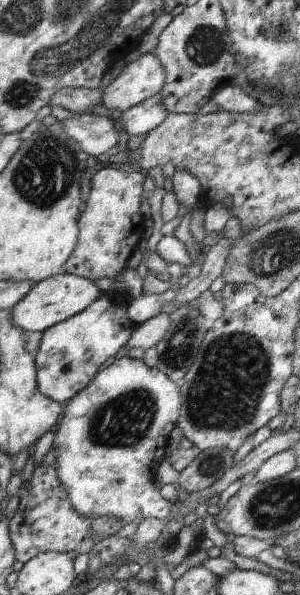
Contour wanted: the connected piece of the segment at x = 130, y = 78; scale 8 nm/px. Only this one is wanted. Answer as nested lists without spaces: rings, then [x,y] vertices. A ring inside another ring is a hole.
[[[143,54],[103,89],[102,103],[110,111],[129,111],[137,104],[157,95],[166,84],[166,69],[156,54]]]

